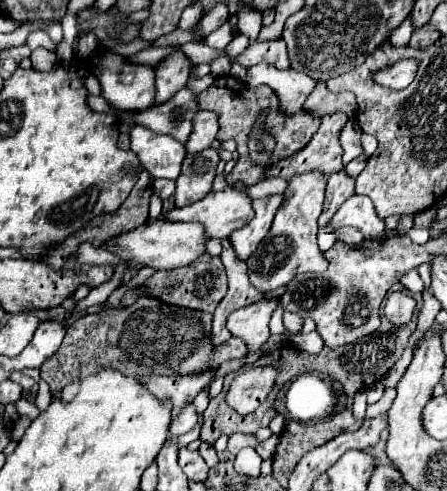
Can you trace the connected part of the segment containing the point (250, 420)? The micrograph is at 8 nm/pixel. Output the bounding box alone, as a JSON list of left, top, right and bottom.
[200,375,276,443]

